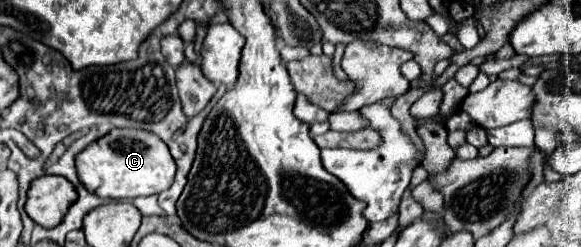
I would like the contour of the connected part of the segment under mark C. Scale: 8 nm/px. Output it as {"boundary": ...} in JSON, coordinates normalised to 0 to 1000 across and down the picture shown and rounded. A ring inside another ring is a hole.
{"boundary":[[[194,522],[181,555],[146,595],[129,636],[129,676],[146,765],[177,806],[270,789],[284,773],[301,717],[301,652],[287,587],[267,538],[246,522]]]}

